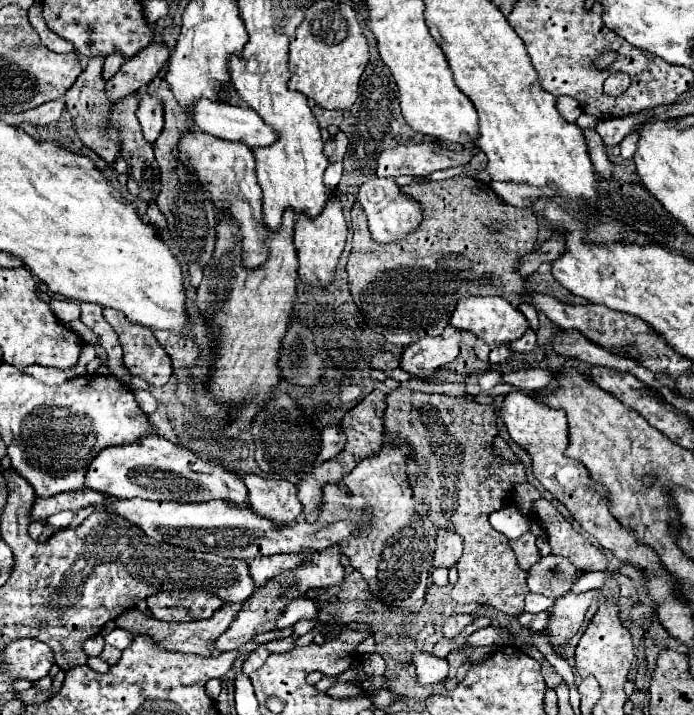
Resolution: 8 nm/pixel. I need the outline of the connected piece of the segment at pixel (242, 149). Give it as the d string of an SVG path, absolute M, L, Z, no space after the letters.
M190 123L190 129L192 129L192 135L184 137L178 145L180 153L178 153L178 159L192 171L196 173L198 181L204 185L206 189L206 195L208 199L216 205L218 211L222 209L228 209L230 215L238 221L240 225L240 239L242 239L242 247L244 247L244 265L254 269L258 267L260 263L264 263L266 255L268 255L268 249L266 249L266 227L262 223L262 191L260 191L260 185L256 183L256 169L254 169L254 159L252 159L252 151L250 147L246 147L244 143L228 143L228 141L222 141L222 139L212 139L210 135L204 135L200 131L196 131L196 127L192 127Z

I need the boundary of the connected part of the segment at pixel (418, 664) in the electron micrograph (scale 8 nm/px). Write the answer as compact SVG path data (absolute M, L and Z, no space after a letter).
M414 653L412 665L416 669L416 679L420 685L434 685L438 681L444 681L450 669L446 659L432 659L432 653Z

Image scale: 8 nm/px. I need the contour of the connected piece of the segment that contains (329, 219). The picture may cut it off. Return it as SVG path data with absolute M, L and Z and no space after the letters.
M330 193L324 205L324 211L318 217L308 217L304 213L298 213L296 225L294 225L294 245L298 251L298 275L304 283L312 287L322 287L332 281L338 257L344 249L346 233L348 233L348 227L346 227L338 193Z

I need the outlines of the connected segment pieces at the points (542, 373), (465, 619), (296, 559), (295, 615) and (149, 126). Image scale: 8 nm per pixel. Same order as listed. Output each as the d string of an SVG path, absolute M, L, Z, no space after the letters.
M520 369L520 371L506 373L502 379L502 383L510 383L520 389L542 389L554 381L556 375L548 369Z
M452 615L450 619L446 619L446 623L444 623L444 627L442 627L444 637L452 639L452 637L460 635L460 633L466 629L466 625L470 625L474 619L476 619L474 615Z
M272 555L272 557L256 557L250 561L250 571L256 587L262 587L268 579L274 579L278 573L298 567L304 561L304 555Z
M300 595L300 599L294 599L294 603L290 603L284 609L284 615L280 619L280 623L276 623L276 629L286 629L290 625L294 625L298 619L318 619L318 609L314 605L312 599L306 599L304 595Z
M142 95L142 101L136 113L144 131L144 139L148 139L148 143L154 143L162 133L162 125L164 125L160 103L156 103L156 99L148 99L148 95Z

